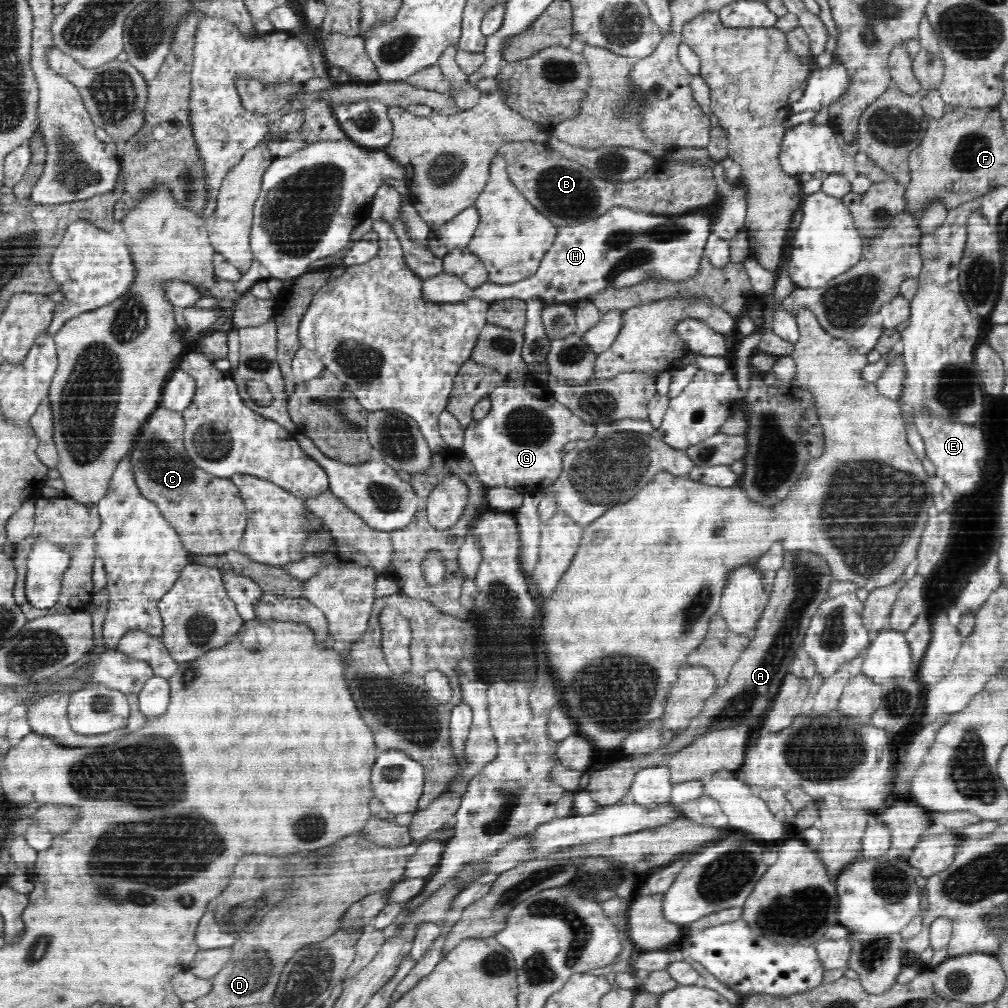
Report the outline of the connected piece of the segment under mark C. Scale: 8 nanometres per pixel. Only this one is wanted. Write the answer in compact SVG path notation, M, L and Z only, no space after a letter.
M161 406L154 410L129 452L134 481L141 493L158 505L190 555L238 551L248 520L245 502L230 479L208 474L190 460L184 446L184 430L181 413Z

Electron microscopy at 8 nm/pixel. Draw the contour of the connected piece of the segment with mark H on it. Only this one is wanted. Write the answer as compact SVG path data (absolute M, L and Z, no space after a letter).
M614 206L596 220L557 228L554 244L544 254L536 274L530 278L512 284L488 281L478 288L470 288L460 277L440 273L423 280L422 299L455 303L480 298L490 303L502 298L541 298L548 306L566 303L574 307L581 299L606 288L622 290L640 284L650 276L668 282L682 282L694 278L701 258L709 252L711 219L702 209L666 218Z

